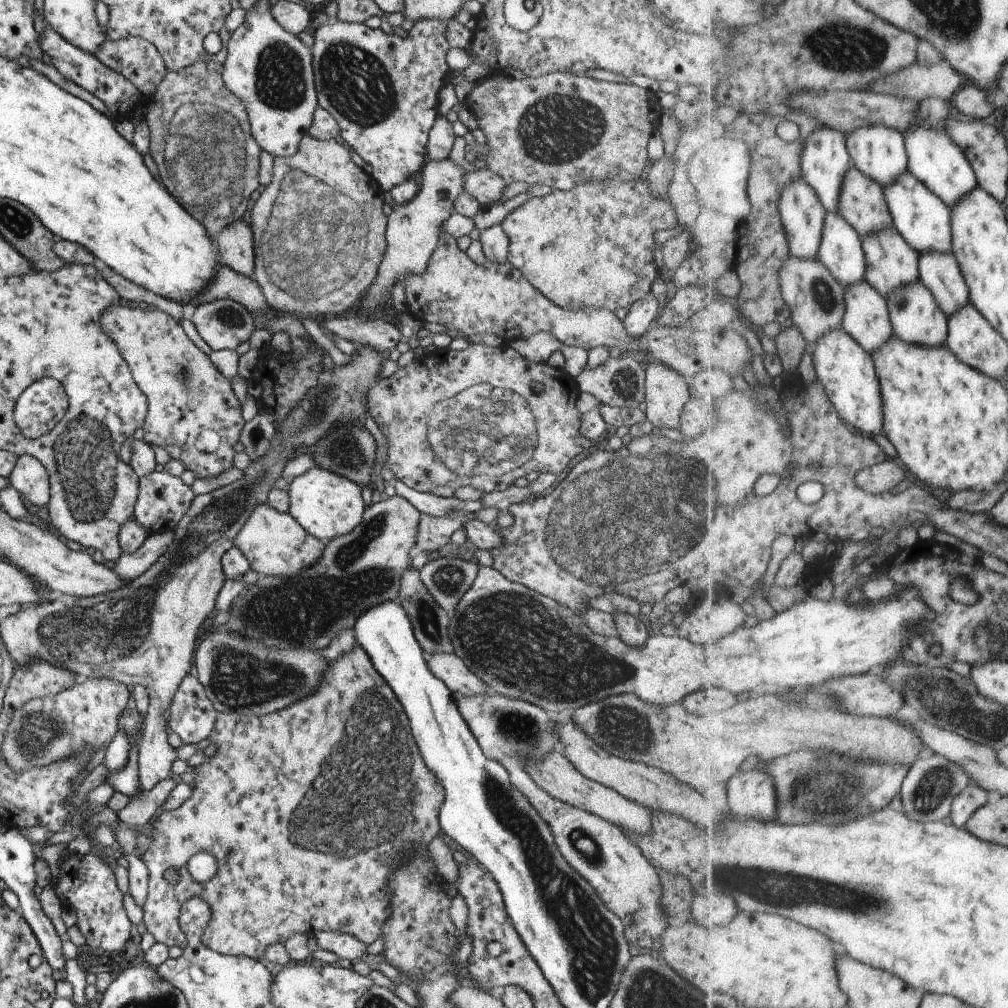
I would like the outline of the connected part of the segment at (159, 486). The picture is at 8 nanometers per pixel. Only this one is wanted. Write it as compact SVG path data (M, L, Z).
M153 471L145 478L138 478L137 484L137 500L133 505L133 517L143 528L147 534L159 533L167 528L173 530L175 524L183 518L183 514L187 512L193 493L191 486L181 482L179 476L174 476L164 471Z

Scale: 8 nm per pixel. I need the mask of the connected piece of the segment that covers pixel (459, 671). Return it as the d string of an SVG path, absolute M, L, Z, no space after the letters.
M428 654L425 656L429 672L436 676L451 693L457 692L459 696L477 696L487 694L487 686L473 674L454 654Z

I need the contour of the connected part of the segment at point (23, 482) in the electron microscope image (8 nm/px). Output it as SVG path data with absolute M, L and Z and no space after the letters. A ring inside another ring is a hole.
M29 454L18 456L7 480L29 504L46 506L49 502L47 471L37 458Z

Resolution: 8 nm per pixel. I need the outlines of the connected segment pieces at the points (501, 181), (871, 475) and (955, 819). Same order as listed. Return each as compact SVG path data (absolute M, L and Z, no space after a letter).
M478 169L474 172L463 174L463 190L469 196L473 196L482 206L503 201L502 192L508 185L505 179L497 176L488 169Z
M888 458L885 462L862 468L856 480L857 486L864 492L874 495L889 494L889 490L893 490L905 480L905 472Z
M971 783L967 786L966 790L959 794L959 797L956 797L953 801L950 815L953 824L959 828L965 828L967 822L971 820L975 812L988 803L987 800L989 800L987 790L975 783Z

